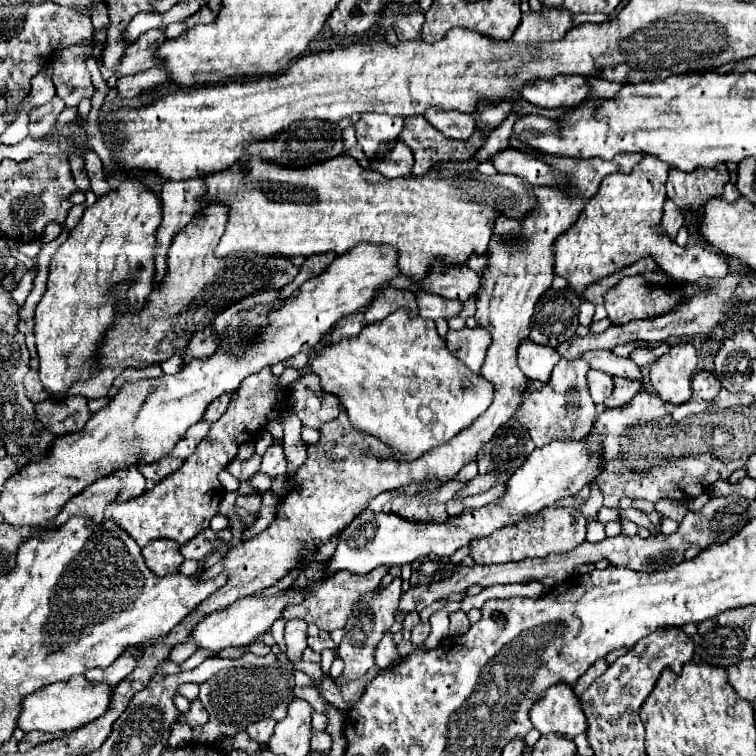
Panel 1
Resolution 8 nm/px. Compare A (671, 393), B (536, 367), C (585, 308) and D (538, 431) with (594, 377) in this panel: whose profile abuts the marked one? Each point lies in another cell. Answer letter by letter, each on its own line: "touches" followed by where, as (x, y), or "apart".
A: apart
B: apart
C: apart
D: touches (588, 389)

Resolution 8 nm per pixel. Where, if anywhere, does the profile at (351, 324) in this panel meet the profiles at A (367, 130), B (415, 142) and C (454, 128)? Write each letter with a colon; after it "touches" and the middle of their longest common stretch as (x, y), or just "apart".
A: apart
B: apart
C: apart

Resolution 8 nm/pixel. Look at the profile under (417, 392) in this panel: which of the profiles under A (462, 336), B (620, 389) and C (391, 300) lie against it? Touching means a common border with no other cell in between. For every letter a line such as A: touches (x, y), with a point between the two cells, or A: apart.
A: touches (459, 360)
B: apart
C: touches (389, 315)

